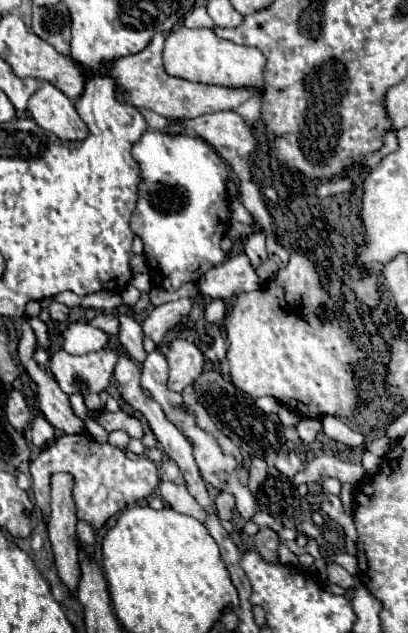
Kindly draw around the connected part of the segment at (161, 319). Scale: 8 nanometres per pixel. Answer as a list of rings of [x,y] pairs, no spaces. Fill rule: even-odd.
[[[198,292],[196,296],[190,296],[190,298],[180,298],[176,302],[168,302],[168,304],[162,304],[162,306],[156,306],[152,308],[150,316],[146,318],[146,322],[142,324],[144,326],[144,334],[148,338],[152,338],[156,344],[162,342],[164,334],[168,330],[172,330],[176,324],[180,324],[180,320],[184,316],[188,316],[192,312],[194,306],[204,306],[206,300],[204,296]]]

